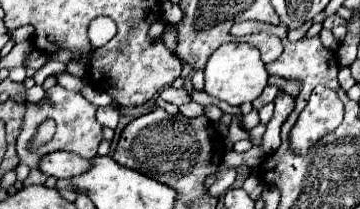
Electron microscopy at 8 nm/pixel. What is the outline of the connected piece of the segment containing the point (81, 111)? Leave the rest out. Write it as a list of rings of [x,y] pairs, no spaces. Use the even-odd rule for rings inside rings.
[[[53,86],[45,92],[45,98],[43,102],[39,104],[29,104],[27,102],[27,116],[23,120],[23,128],[21,128],[21,134],[17,138],[17,154],[21,158],[21,162],[25,162],[29,168],[37,168],[37,162],[39,162],[39,156],[47,154],[47,152],[55,152],[55,150],[65,150],[65,152],[73,152],[81,158],[93,158],[97,156],[97,148],[103,140],[103,126],[97,122],[95,118],[95,112],[97,112],[97,106],[91,104],[89,100],[85,100],[79,92],[71,92],[71,90],[65,90],[63,86]],[[47,118],[53,118],[55,124],[57,124],[57,132],[53,136],[51,142],[47,144],[41,144],[39,148],[31,150],[29,148],[29,142],[33,140],[39,124]]]

